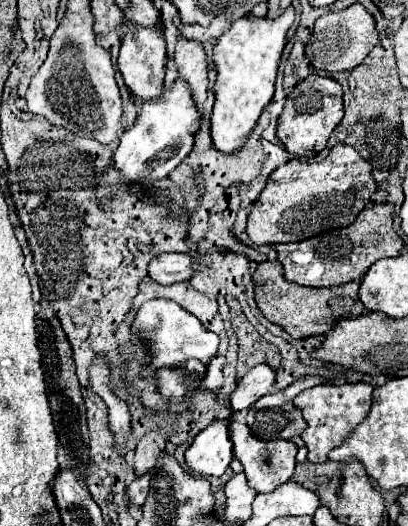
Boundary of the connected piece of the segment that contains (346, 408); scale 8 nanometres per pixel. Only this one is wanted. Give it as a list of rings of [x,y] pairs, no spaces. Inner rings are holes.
[[[343,383],[343,385],[317,385],[301,391],[295,397],[295,407],[301,411],[307,429],[301,433],[301,439],[307,447],[309,463],[325,463],[331,449],[339,447],[353,429],[367,417],[371,409],[371,393],[373,387],[369,383]]]

